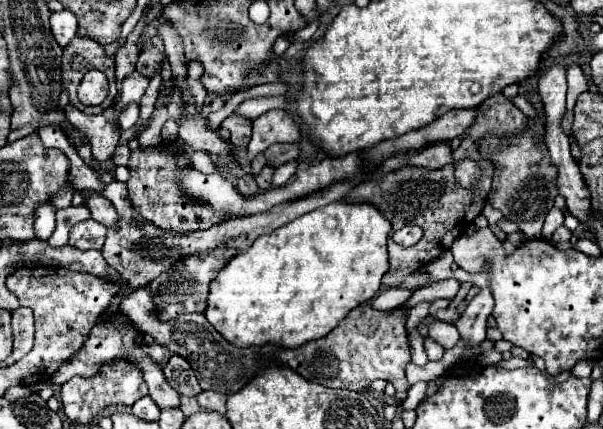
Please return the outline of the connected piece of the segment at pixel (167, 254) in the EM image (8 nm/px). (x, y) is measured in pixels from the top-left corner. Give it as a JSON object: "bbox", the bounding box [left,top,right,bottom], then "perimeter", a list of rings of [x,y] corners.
{"bbox":[102,180,354,288],"perimeter":[[[114,180],[112,184],[106,186],[106,190],[102,194],[114,204],[120,218],[118,218],[118,228],[114,228],[114,230],[108,228],[106,242],[104,242],[104,248],[102,248],[102,256],[116,272],[124,274],[124,278],[128,280],[128,286],[132,286],[132,288],[146,286],[148,282],[158,278],[162,272],[170,270],[174,264],[178,264],[186,256],[208,254],[216,248],[246,252],[258,236],[268,234],[268,232],[288,224],[290,220],[294,220],[294,218],[298,218],[298,216],[302,216],[310,210],[316,210],[320,206],[326,206],[334,200],[344,198],[352,188],[354,188],[352,182],[338,182],[336,186],[328,186],[328,190],[324,190],[324,194],[316,194],[316,198],[302,198],[300,202],[288,202],[288,206],[280,206],[280,210],[268,210],[264,214],[244,216],[244,218],[236,218],[236,220],[224,220],[220,224],[210,226],[208,230],[172,232],[172,230],[164,230],[164,228],[160,228],[160,226],[156,226],[154,222],[148,222],[148,220],[142,222],[144,226],[138,226],[136,216],[140,216],[140,212],[134,210],[134,206],[130,204],[128,186],[124,182]]]}

